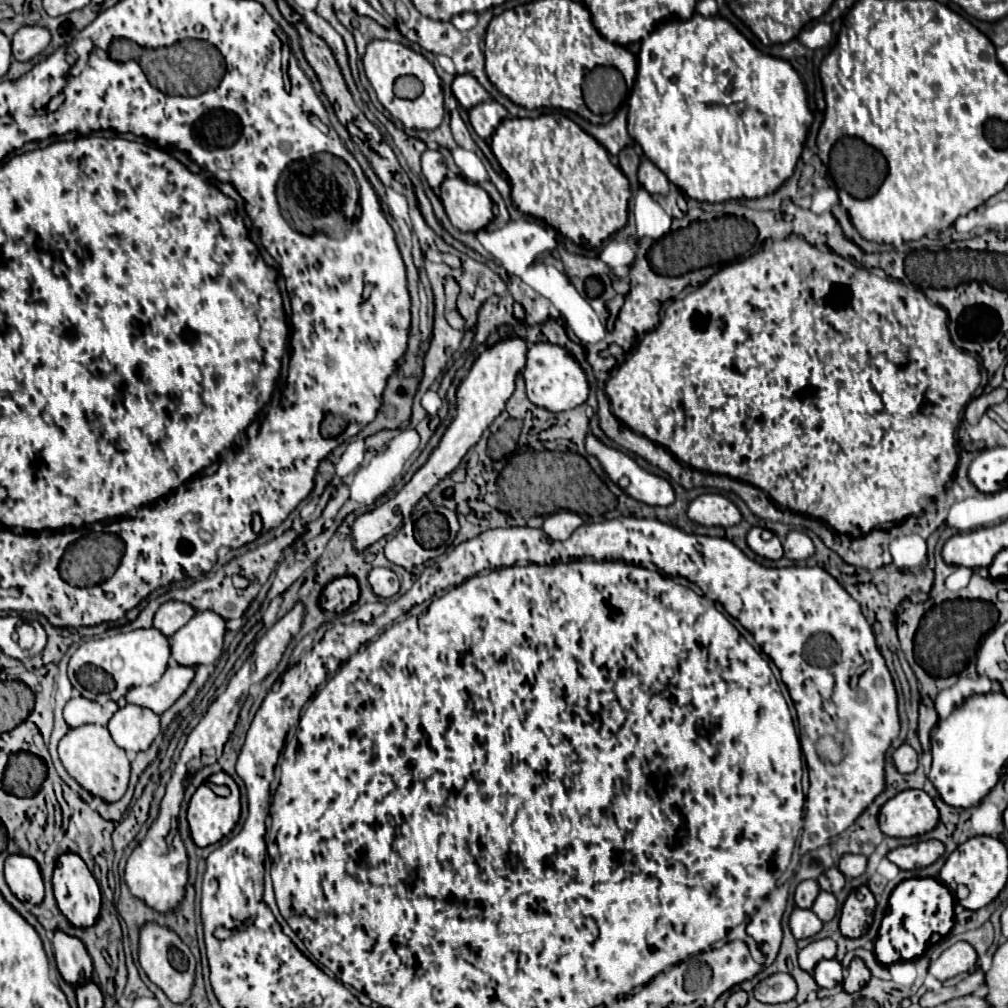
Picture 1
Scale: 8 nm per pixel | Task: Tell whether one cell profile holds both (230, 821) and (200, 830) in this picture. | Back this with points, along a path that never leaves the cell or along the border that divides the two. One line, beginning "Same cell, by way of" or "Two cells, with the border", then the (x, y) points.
Same cell, by way of (207, 821)

